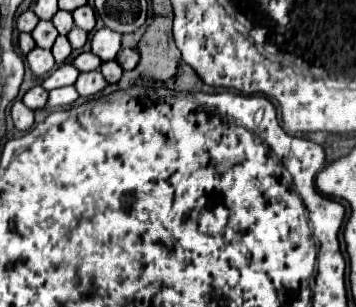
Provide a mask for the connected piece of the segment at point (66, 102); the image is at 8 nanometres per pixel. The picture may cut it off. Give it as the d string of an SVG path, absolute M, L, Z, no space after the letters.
M67 86L67 88L55 88L49 92L49 108L67 108L71 106L75 100L79 98L75 86Z

